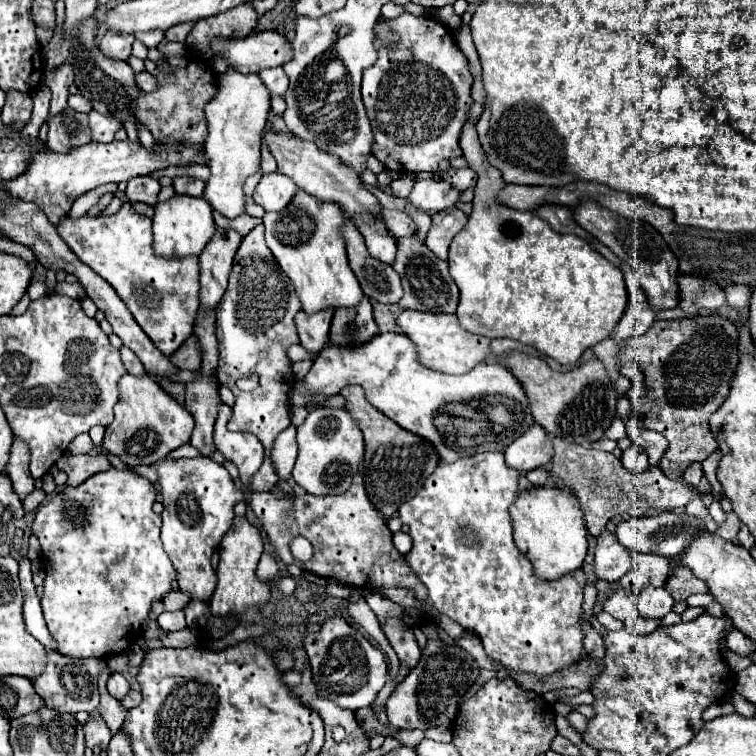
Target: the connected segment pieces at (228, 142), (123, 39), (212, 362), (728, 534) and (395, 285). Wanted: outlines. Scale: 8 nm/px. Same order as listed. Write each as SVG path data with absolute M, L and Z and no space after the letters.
M233 68L225 70L219 76L217 84L217 96L213 96L209 104L205 104L205 116L209 122L205 152L209 156L211 178L207 180L203 198L211 204L213 210L223 214L225 218L235 218L245 212L243 180L249 174L255 174L261 164L259 140L271 108L271 96L257 74L241 74L233 72Z
M105 32L103 40L99 42L99 50L105 56L117 58L117 60L127 60L131 56L131 44L135 36L133 34L117 34L117 32Z
M215 310L209 312L209 316L205 316L205 320L195 320L195 330L197 330L197 336L199 336L201 350L203 350L203 366L199 370L199 380L189 382L187 384L187 394L185 394L185 408L195 420L195 428L193 428L193 434L191 434L191 446L195 446L203 456L209 456L211 452L215 452L213 424L217 420L217 400L219 400L217 380L215 380L215 372L217 372L217 364L219 364L217 338L215 338L215 320L217 320Z
M729 512L727 514L727 522L723 526L719 526L715 534L719 534L723 540L731 542L737 536L737 532L739 532L739 518L733 512Z
M349 220L345 222L343 232L347 240L349 264L363 288L363 294L381 304L397 304L401 300L403 288L395 268L389 264L381 264L377 258L369 256L363 236L357 232L357 228Z

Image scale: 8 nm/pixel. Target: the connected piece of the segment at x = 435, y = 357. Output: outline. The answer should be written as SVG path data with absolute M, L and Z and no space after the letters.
M403 310L397 318L397 324L401 326L403 334L409 336L409 340L415 344L417 360L425 364L427 368L445 372L445 374L465 374L473 370L477 364L487 360L487 354L491 352L491 340L479 334L471 334L459 326L459 320L455 314L429 314L429 312L415 312L415 310Z

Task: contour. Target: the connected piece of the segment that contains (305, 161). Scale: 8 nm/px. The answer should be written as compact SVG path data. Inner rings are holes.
M271 132L267 134L267 144L271 148L271 154L277 160L277 166L281 174L289 176L299 188L309 192L311 196L325 200L325 202L337 202L347 216L353 216L355 212L369 212L373 216L381 214L381 206L377 198L363 188L359 174L355 174L351 168L341 164L337 156L331 156L327 152L321 152L315 144L301 140L293 134L281 134L281 132Z

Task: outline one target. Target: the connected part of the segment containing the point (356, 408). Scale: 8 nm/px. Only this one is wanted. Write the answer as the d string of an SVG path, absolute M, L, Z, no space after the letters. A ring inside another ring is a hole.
M349 386L349 388L343 388L339 394L345 398L345 410L353 416L353 420L357 422L365 438L365 462L363 462L361 474L363 474L367 496L371 504L381 512L381 516L389 520L397 514L397 508L405 500L417 494L417 490L421 488L421 482L425 482L427 476L437 468L437 462L439 462L437 452L427 440L403 430L399 424L395 424L377 408L373 408L365 400L363 388Z

